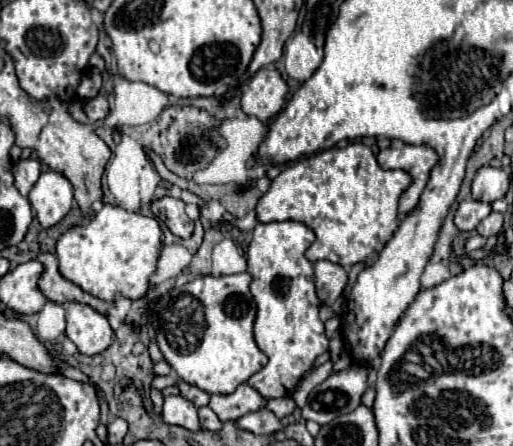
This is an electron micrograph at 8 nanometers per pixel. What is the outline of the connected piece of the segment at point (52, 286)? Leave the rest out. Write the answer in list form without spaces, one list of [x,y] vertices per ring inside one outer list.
[[[42,252],[36,256],[38,262],[42,262],[44,270],[40,274],[40,280],[38,280],[38,286],[42,290],[42,294],[52,300],[52,302],[58,302],[58,304],[64,304],[64,302],[82,302],[82,304],[90,304],[92,308],[96,308],[98,312],[106,314],[108,312],[108,304],[82,292],[82,288],[78,288],[76,284],[72,284],[70,280],[66,280],[60,272],[58,272],[58,260],[54,254],[50,252]]]

